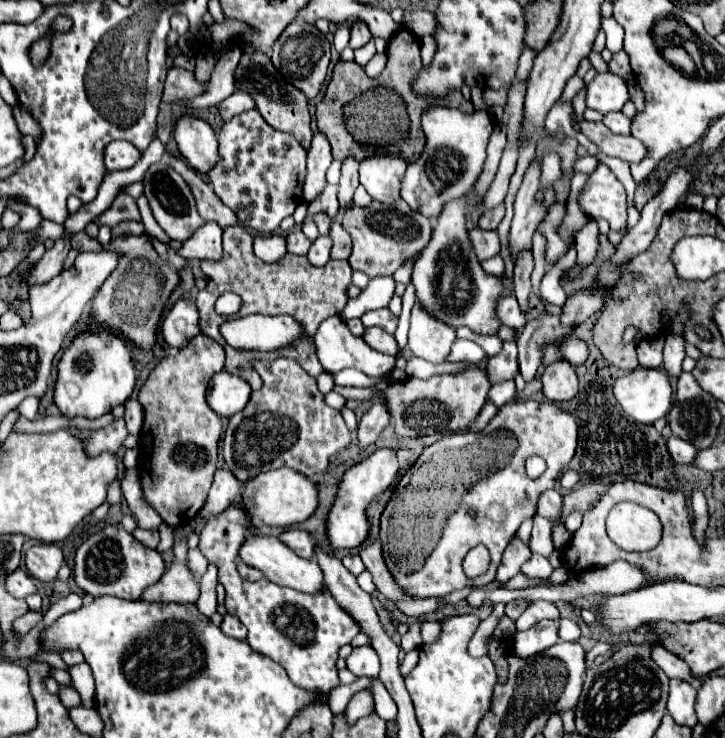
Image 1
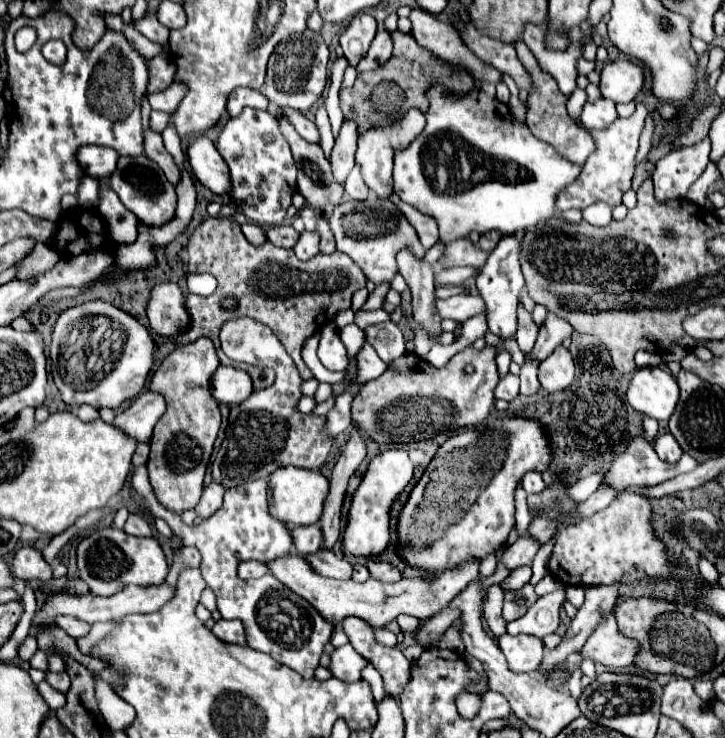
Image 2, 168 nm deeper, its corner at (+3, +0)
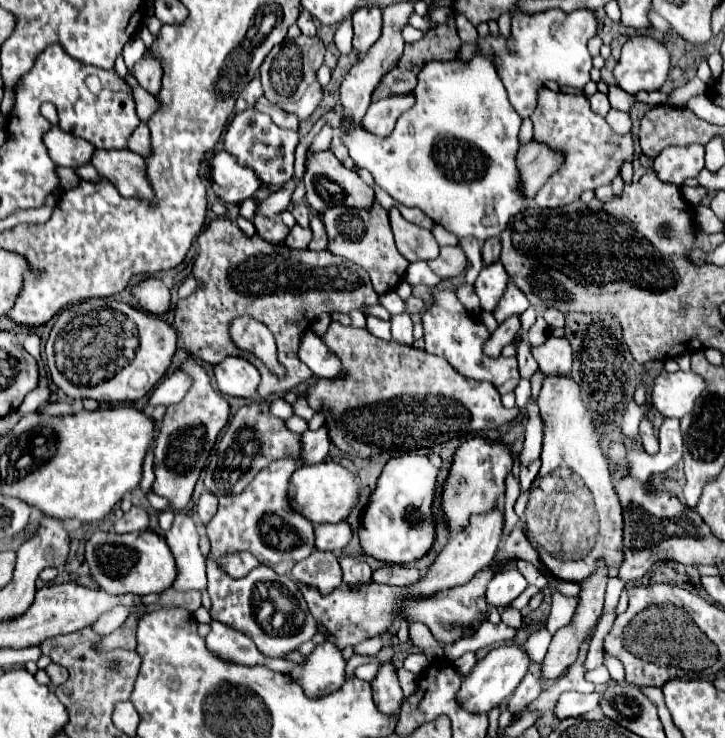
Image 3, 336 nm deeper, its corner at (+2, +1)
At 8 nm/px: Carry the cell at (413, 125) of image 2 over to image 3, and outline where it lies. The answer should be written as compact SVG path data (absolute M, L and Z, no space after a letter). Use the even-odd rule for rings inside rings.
M412 94L406 96L396 96L396 98L386 98L370 104L362 126L364 130L370 130L370 134L378 134L380 138L386 138L392 134L396 120L414 106L416 98Z

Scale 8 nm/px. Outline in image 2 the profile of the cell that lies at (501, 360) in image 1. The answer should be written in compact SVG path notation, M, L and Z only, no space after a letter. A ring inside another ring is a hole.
M507 235L499 241L499 245L489 253L487 263L477 273L475 285L485 301L485 315L487 315L487 327L495 335L513 337L517 331L517 307L519 307L519 293L525 285L521 267L519 267L519 243L513 235Z

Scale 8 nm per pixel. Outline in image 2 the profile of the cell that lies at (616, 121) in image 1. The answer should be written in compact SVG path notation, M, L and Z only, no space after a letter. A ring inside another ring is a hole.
M597 99L597 101L585 101L581 121L589 129L605 129L609 123L617 119L615 103L609 99Z

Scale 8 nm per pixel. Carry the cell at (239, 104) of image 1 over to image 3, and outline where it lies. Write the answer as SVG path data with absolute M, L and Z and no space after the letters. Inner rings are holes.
M254 78L238 96L236 100L236 112L242 112L246 108L254 108L254 102L262 96L262 86L260 86L260 80Z

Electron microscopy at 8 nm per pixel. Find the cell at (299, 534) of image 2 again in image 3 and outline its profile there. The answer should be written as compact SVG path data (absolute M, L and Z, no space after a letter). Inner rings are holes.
M346 522L336 524L316 524L314 526L314 546L318 550L340 552L352 538L350 526Z

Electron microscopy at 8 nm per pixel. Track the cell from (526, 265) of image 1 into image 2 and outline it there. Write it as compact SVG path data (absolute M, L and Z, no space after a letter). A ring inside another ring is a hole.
M519 305L519 315L517 315L517 317L519 317L519 329L517 329L515 339L517 339L517 343L519 343L521 353L527 355L527 353L533 349L535 341L537 341L537 333L539 333L539 329L537 329L537 325L533 323L531 313L525 311L521 305Z

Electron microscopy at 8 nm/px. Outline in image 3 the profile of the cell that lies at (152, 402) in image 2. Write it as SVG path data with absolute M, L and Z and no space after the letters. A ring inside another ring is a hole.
M174 372L168 374L166 378L162 378L162 382L158 382L158 386L154 388L146 410L156 408L156 406L170 406L170 404L178 404L184 394L190 388L190 378L184 372Z

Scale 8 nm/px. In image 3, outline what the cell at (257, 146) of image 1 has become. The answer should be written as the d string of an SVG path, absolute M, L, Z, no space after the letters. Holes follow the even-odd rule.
M252 110L238 112L226 128L224 134L224 150L230 152L240 164L252 168L262 182L262 190L266 196L286 188L294 174L294 150L298 146L298 132L284 130L276 126L266 114Z

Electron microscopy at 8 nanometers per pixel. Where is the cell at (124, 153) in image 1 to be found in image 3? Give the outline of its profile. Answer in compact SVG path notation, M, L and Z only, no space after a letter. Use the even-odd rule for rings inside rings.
M44 103L40 111L52 124L50 132L44 136L44 144L48 148L50 158L58 166L80 168L84 164L90 164L90 154L96 150L96 146L90 146L90 142L78 136L62 132L58 127L57 110L52 103Z

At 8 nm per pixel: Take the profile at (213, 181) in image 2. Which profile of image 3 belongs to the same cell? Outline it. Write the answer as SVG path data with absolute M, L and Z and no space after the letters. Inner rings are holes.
M226 150L210 156L206 178L210 180L216 196L228 204L242 204L260 188L256 174L250 168L240 166Z

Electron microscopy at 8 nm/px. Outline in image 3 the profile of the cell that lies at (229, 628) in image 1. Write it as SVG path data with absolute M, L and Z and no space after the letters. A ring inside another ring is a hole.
M212 620L212 630L206 636L206 644L216 656L226 658L228 662L240 662L246 666L262 664L262 666L268 666L270 670L284 672L284 674L288 674L290 668L298 666L296 662L290 662L290 660L266 658L264 654L258 652L256 644L248 634L242 634L240 630L234 630L218 620Z

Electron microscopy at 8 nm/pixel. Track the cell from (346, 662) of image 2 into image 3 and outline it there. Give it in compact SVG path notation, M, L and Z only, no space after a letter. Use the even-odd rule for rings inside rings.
M324 642L290 674L310 696L322 696L338 690L346 682L346 660L334 642Z

